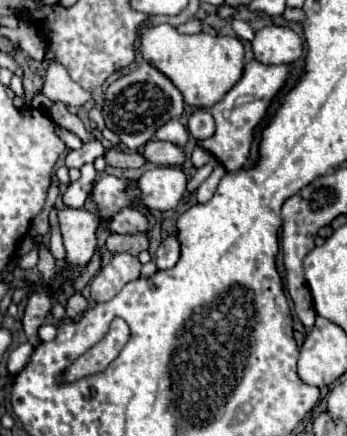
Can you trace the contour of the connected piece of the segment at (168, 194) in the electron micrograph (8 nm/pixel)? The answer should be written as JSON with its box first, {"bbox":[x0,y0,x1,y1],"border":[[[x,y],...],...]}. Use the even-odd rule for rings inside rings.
{"bbox":[140,166,186,210],"border":[[[154,166],[140,180],[142,204],[150,210],[172,210],[186,190],[186,176],[178,166]]]}

